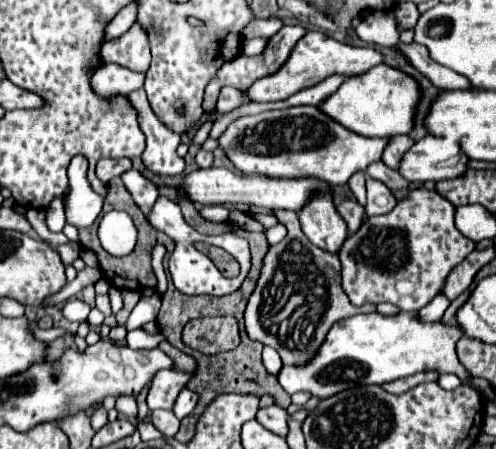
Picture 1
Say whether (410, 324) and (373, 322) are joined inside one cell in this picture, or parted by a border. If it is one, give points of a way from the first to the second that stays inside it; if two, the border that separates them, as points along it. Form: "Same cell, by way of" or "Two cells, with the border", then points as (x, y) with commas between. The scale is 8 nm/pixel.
Same cell, by way of (392, 327)

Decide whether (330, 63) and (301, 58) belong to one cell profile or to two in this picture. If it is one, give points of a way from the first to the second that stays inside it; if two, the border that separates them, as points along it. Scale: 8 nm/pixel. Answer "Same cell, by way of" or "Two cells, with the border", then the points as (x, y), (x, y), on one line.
Same cell, by way of (316, 57)

